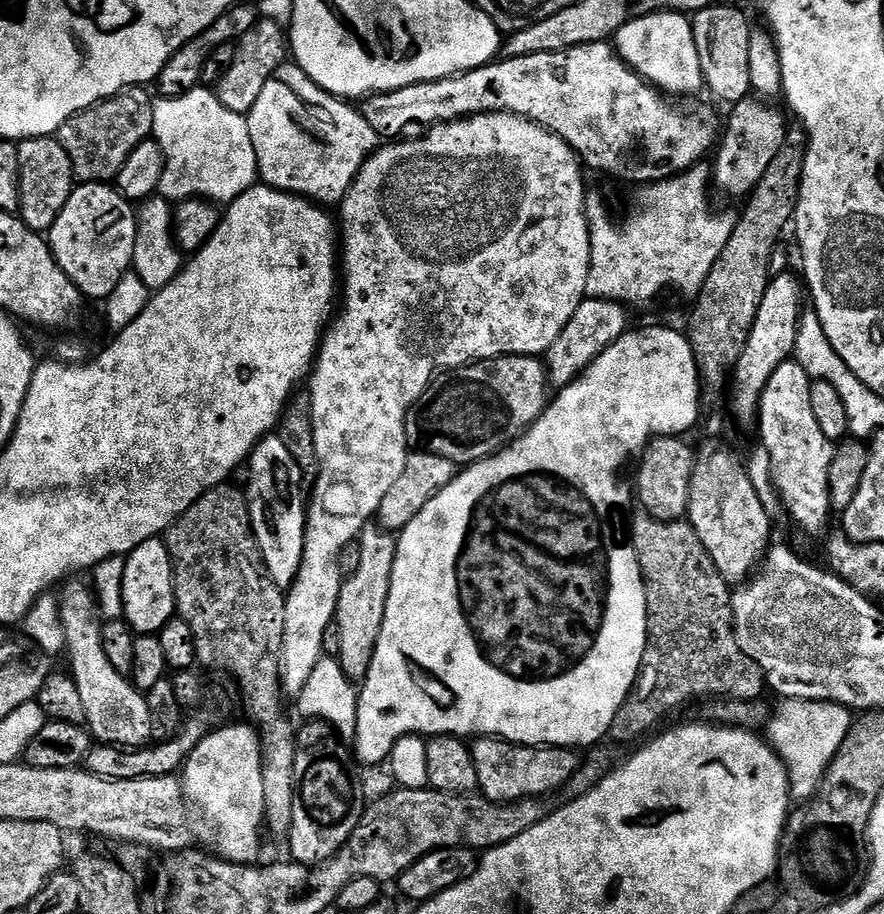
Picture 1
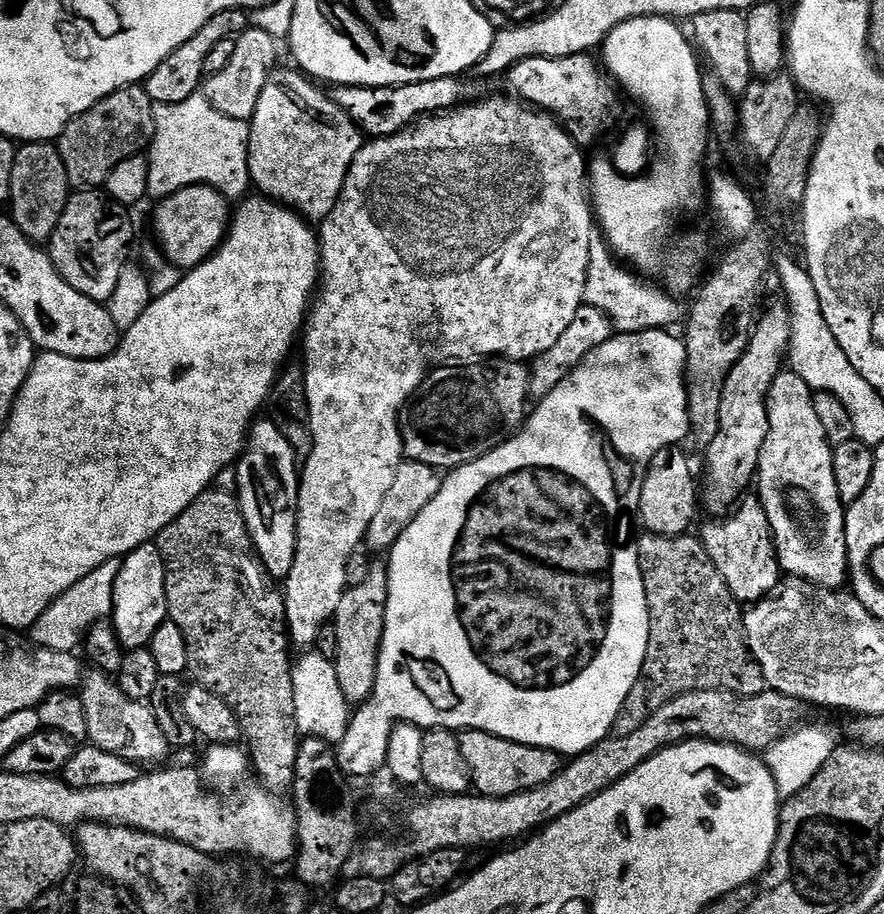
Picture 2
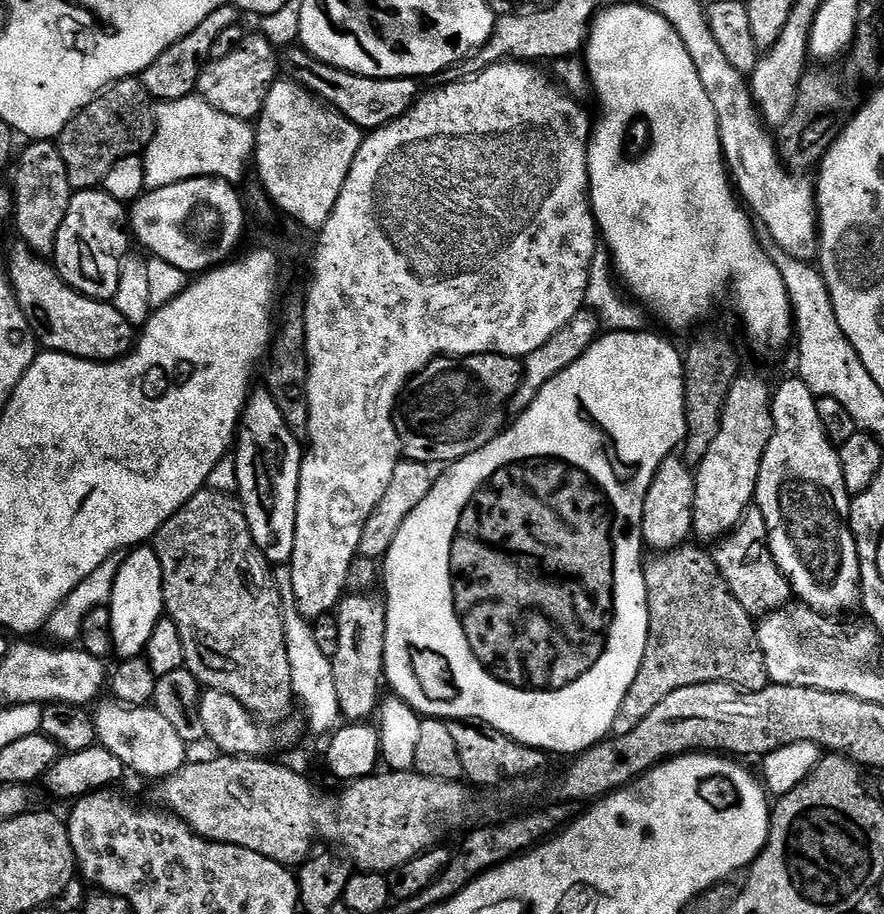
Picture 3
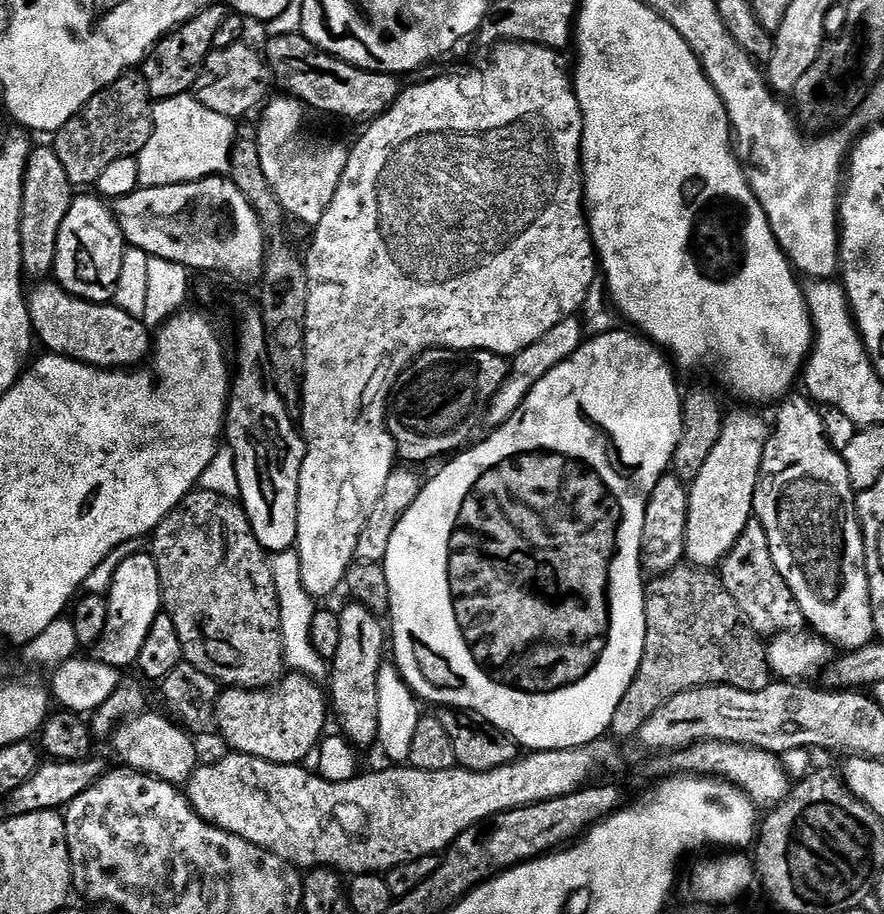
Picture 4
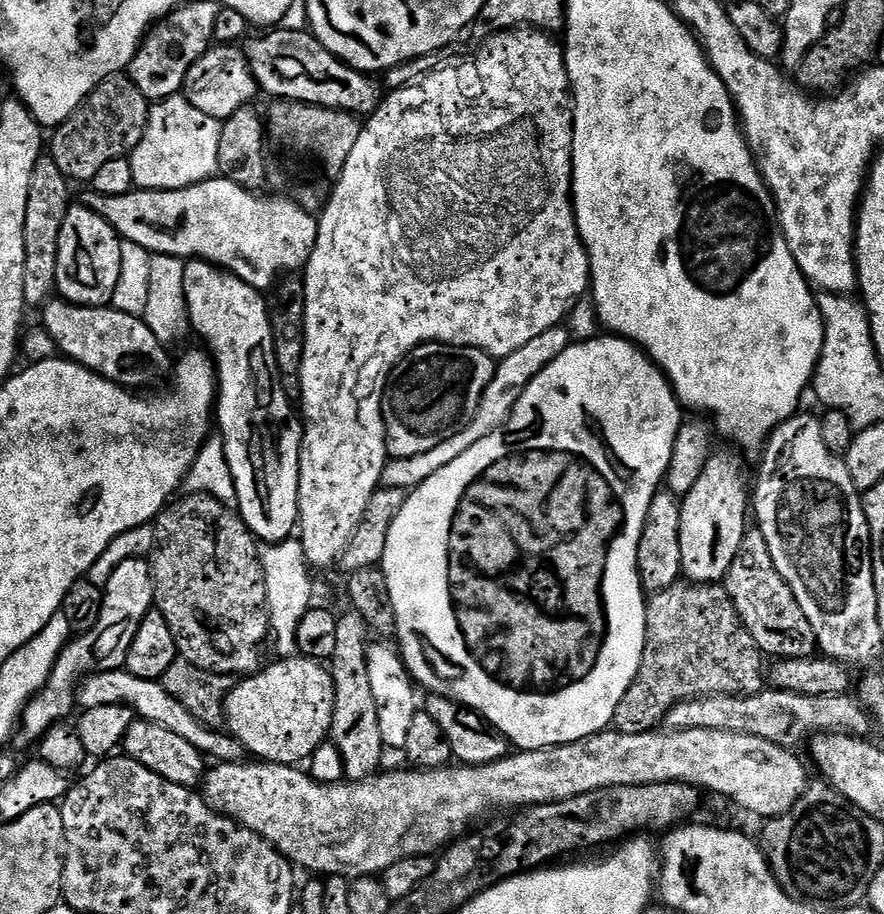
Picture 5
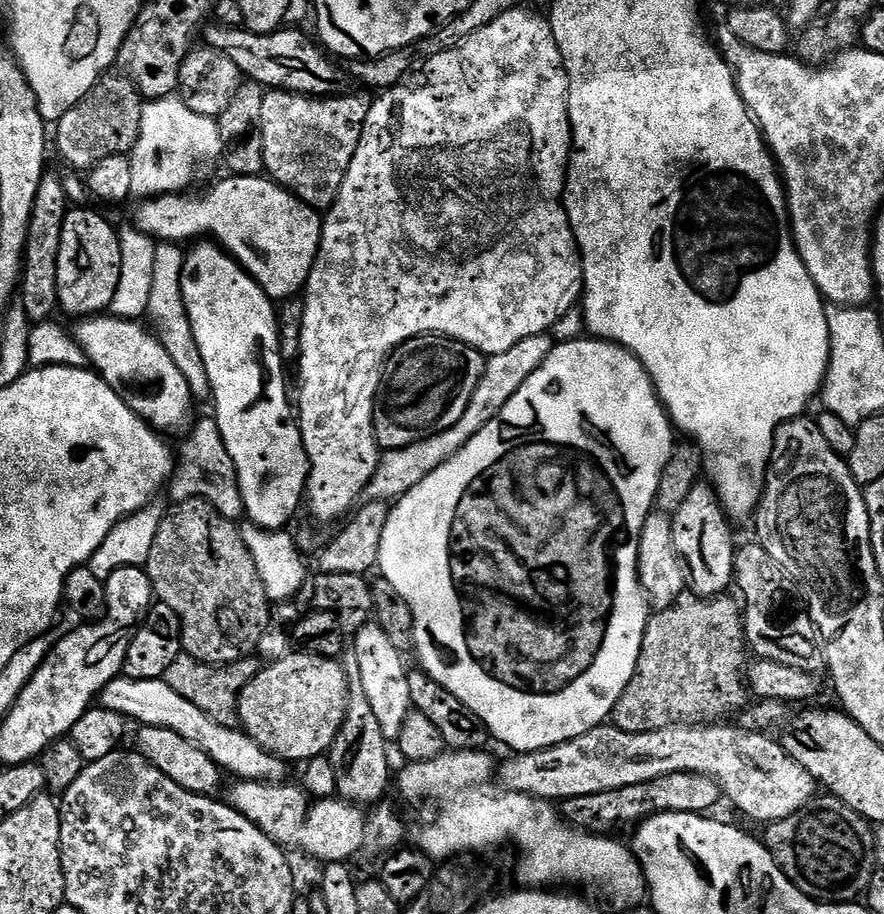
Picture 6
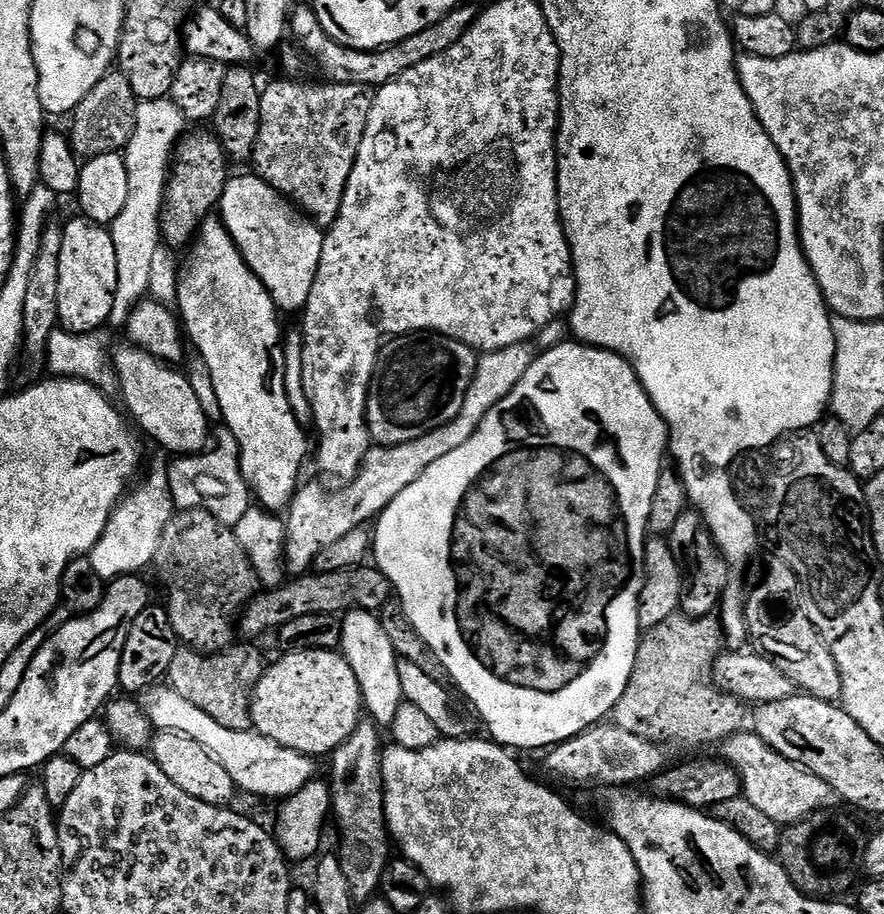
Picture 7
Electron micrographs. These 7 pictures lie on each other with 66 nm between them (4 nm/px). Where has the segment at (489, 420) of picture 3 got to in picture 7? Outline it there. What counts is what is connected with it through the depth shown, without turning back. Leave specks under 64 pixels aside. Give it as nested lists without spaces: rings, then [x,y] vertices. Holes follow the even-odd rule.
[[[409,332],[406,336],[394,336],[385,339],[380,346],[376,372],[372,375],[372,384],[368,387],[368,434],[373,445],[381,448],[402,446],[402,442],[414,442],[414,438],[422,438],[422,434],[430,434],[430,430],[438,430],[438,426],[446,426],[462,410],[462,402],[466,402],[466,390],[470,390],[470,382],[476,377],[478,353],[475,348],[466,346],[454,338],[444,336],[440,332]]]

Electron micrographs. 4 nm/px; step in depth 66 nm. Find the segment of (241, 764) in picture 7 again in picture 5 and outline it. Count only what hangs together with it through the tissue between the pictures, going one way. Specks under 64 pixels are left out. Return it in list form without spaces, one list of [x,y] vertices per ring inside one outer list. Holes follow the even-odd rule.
[[[123,670],[94,672],[81,679],[78,685],[78,704],[81,709],[125,704],[139,719],[148,720],[158,726],[166,726],[166,730],[178,734],[178,738],[186,738],[186,742],[190,742],[190,746],[194,746],[198,751],[204,753],[205,757],[212,759],[213,756],[213,761],[236,762],[242,756],[240,743],[231,734],[225,734],[223,731],[221,731],[222,733],[211,732],[210,729],[203,728],[200,725],[201,717],[190,714],[190,710],[186,710],[186,706],[182,706],[182,702],[178,702],[178,698],[174,698],[174,694],[170,694],[164,689],[160,680],[134,678],[134,674]]]

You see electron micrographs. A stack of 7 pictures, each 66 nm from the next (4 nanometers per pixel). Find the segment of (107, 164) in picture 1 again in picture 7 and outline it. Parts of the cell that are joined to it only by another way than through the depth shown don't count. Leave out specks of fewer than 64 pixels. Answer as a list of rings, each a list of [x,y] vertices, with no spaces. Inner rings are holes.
[[[119,70],[108,71],[100,79],[98,86],[94,86],[94,90],[90,90],[90,94],[86,94],[86,98],[82,98],[82,102],[78,102],[78,106],[70,113],[72,129],[67,130],[66,137],[76,156],[84,160],[89,160],[98,154],[110,154],[111,152],[123,153],[134,134],[137,103],[134,89],[130,87],[130,78],[126,78],[126,74]]]

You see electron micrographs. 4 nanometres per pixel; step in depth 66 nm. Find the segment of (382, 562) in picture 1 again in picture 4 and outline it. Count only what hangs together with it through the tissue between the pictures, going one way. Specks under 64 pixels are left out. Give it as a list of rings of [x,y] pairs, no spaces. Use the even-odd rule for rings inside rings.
[[[350,602],[339,609],[342,635],[338,654],[330,662],[330,704],[334,716],[340,719],[339,731],[345,740],[357,749],[376,744],[378,734],[378,674],[386,662],[386,628],[381,617],[366,606]]]

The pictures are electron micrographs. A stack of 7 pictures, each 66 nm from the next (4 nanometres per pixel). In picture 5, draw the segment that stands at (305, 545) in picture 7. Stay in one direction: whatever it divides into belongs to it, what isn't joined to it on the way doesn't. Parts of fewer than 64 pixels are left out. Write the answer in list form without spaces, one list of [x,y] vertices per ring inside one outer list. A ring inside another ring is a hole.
[[[557,326],[546,330],[546,334],[538,334],[538,338],[526,342],[526,346],[514,350],[514,354],[503,357],[496,365],[494,378],[490,378],[490,386],[486,386],[486,394],[482,394],[482,402],[478,402],[478,410],[474,410],[468,421],[459,425],[453,436],[438,442],[434,450],[426,450],[426,454],[414,454],[412,458],[389,459],[384,467],[383,487],[414,489],[426,482],[426,478],[434,478],[434,474],[438,474],[438,470],[445,466],[450,466],[450,462],[462,458],[462,454],[466,454],[466,450],[470,450],[474,442],[482,442],[482,438],[503,428],[518,398],[522,398],[526,386],[530,386],[530,382],[534,382],[534,378],[538,378],[538,374],[542,374],[542,370],[546,370],[546,366],[550,366],[550,362],[554,362],[554,358],[558,358],[558,354],[562,354],[562,350],[566,350],[571,343],[572,333],[567,327]]]

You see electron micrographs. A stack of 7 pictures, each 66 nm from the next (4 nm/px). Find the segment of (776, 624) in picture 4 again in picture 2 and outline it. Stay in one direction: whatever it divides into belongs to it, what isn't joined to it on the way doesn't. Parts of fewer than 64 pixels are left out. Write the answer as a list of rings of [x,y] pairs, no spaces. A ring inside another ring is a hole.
[[[741,499],[731,514],[723,518],[712,518],[698,532],[700,540],[706,546],[706,554],[710,554],[714,566],[718,566],[718,574],[726,578],[730,594],[734,594],[734,598],[744,606],[764,600],[782,583],[782,569],[776,556],[776,539],[772,536],[770,518],[766,516],[766,510],[760,505],[759,499],[748,499]]]

